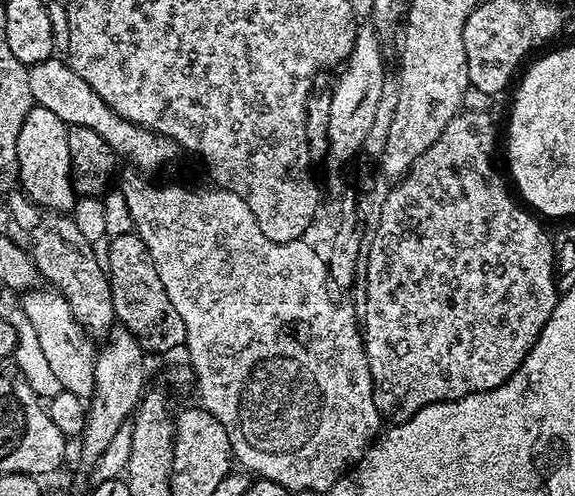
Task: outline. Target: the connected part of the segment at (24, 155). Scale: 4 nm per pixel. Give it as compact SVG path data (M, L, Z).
M34 106L23 122L23 130L19 130L17 143L17 161L21 167L19 183L25 195L34 204L62 214L72 213L75 203L73 177L69 175L68 133L69 128L56 114L51 114L51 110Z

